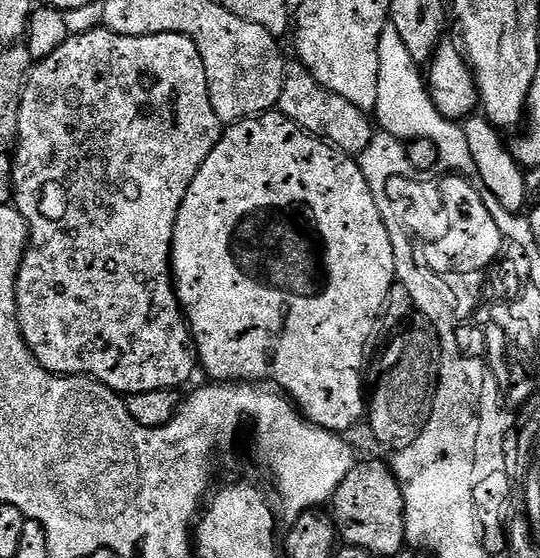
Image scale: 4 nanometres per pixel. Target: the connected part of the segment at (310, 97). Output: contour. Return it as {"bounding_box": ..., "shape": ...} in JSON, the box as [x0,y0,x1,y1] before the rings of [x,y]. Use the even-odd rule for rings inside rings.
{"bounding_box":[276,63,376,155],"shape":[[[290,63],[286,67],[284,87],[280,91],[280,99],[276,106],[277,112],[282,113],[292,123],[296,123],[305,133],[327,141],[336,149],[341,149],[347,155],[357,155],[372,143],[376,132],[375,122],[365,109],[356,107],[356,103],[348,103],[344,95],[336,95],[328,91],[300,63]]]}

